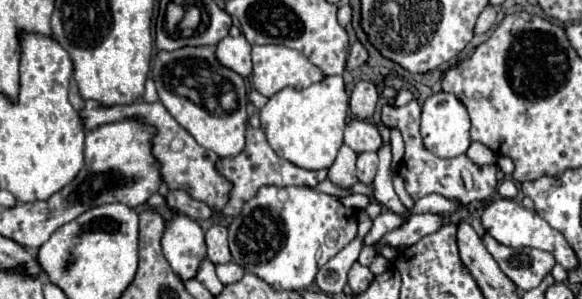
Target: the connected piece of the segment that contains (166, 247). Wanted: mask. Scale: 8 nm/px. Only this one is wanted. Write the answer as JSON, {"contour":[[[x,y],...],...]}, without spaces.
{"contour":[[[186,216],[168,220],[168,228],[162,236],[162,250],[172,270],[182,280],[196,278],[196,272],[206,258],[204,232],[194,220]]]}

